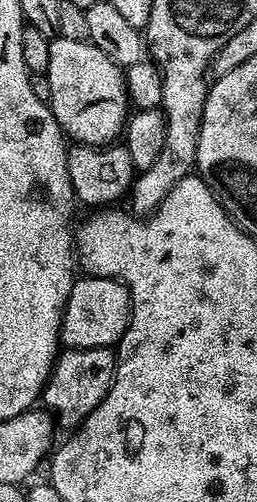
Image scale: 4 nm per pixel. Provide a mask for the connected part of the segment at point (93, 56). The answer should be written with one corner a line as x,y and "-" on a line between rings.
58,35
50,39
49,45
51,58
47,75
51,84
51,96
48,106
59,122
62,133
70,141
79,144
108,146
114,143
122,135
131,108
121,65
107,58
103,50
88,40
72,40

